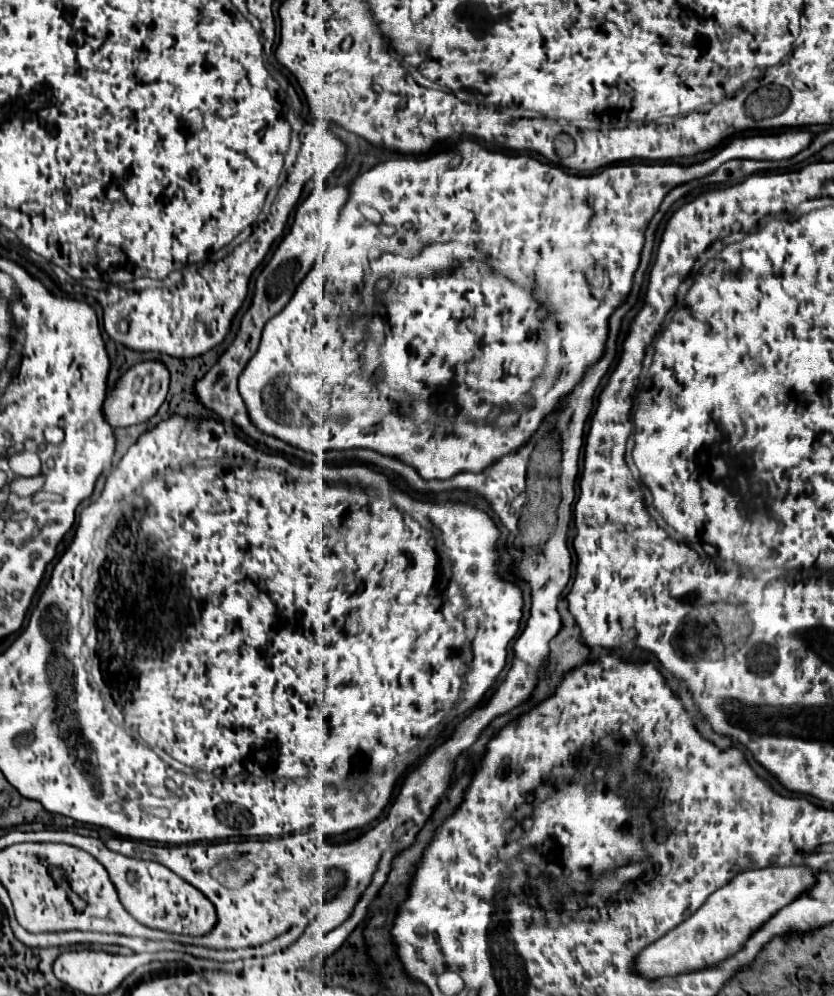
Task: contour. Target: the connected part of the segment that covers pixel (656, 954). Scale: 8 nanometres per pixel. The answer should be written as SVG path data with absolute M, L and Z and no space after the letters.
M768 867L762 871L744 871L728 885L708 897L708 901L684 923L648 945L636 959L636 973L648 979L664 975L680 975L700 967L718 963L734 955L748 935L770 919L778 909L794 901L806 887L814 885L814 873L806 867Z

